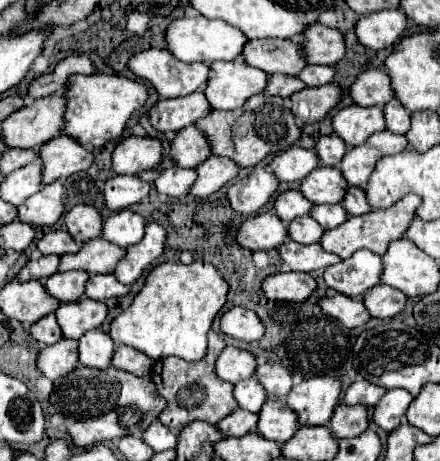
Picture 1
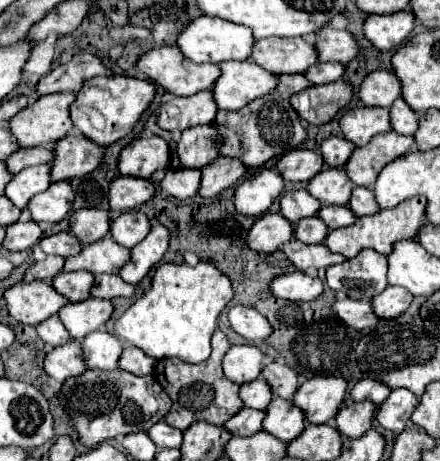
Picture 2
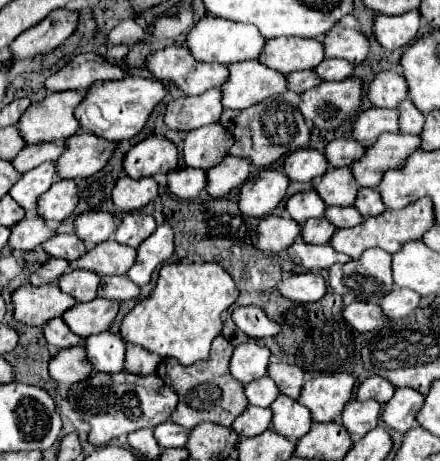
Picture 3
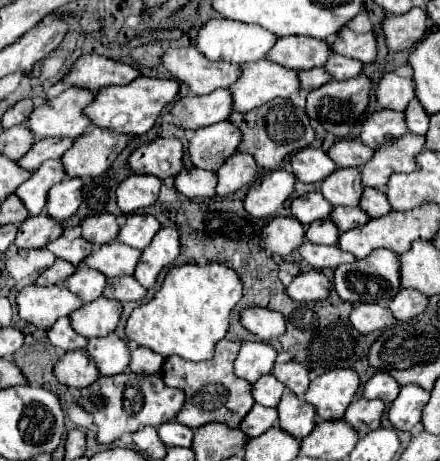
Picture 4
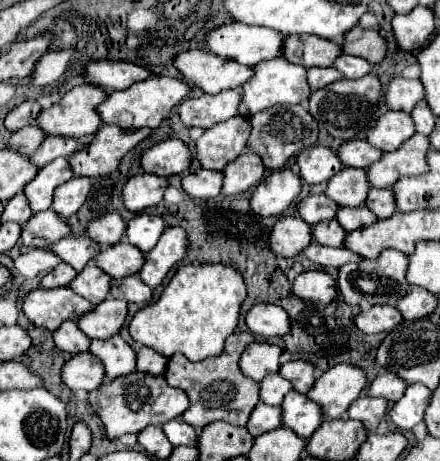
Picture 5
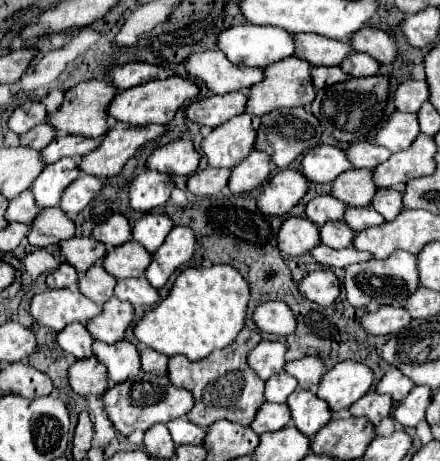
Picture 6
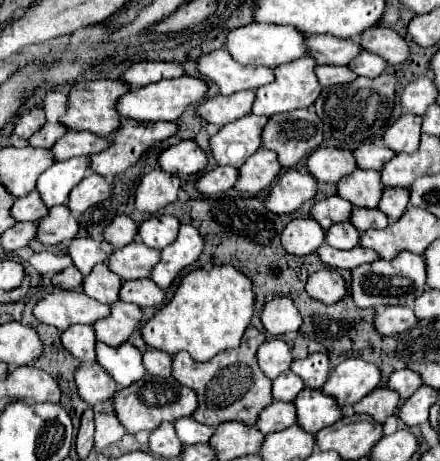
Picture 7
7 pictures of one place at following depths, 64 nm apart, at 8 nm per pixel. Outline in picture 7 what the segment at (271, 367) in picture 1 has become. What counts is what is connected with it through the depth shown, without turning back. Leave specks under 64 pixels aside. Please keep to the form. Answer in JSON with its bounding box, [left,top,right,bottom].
[290,352,330,388]

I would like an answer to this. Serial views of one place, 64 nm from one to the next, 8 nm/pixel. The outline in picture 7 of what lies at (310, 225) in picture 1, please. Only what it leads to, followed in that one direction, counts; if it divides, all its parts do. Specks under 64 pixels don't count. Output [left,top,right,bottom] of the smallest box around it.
[326,222,360,250]

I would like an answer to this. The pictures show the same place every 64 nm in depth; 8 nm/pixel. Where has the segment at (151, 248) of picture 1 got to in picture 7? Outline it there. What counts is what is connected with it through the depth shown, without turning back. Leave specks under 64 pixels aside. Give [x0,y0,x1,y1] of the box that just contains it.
[152,224,204,290]

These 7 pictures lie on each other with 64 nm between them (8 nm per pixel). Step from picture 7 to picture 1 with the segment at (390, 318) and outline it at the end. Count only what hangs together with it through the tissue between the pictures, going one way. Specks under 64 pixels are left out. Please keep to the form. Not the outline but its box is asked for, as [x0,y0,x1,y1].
[320,294,372,328]

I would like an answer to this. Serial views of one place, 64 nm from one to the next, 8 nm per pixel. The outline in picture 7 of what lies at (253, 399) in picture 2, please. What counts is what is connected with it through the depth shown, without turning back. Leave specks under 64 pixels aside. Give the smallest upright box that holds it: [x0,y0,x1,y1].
[272,372,302,402]

